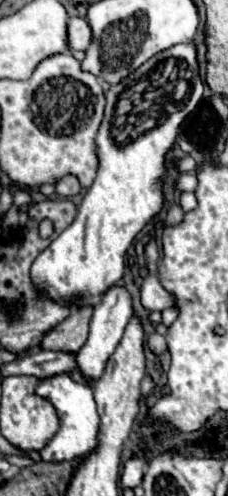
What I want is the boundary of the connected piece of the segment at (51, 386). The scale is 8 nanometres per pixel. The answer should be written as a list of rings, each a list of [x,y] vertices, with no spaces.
[[[67,372],[55,374],[51,378],[45,378],[37,384],[35,394],[49,400],[55,406],[57,418],[59,418],[59,430],[57,434],[39,450],[39,456],[43,462],[65,462],[85,456],[93,446],[97,444],[97,426],[99,426],[99,414],[93,400],[93,390],[89,386],[75,382]]]

